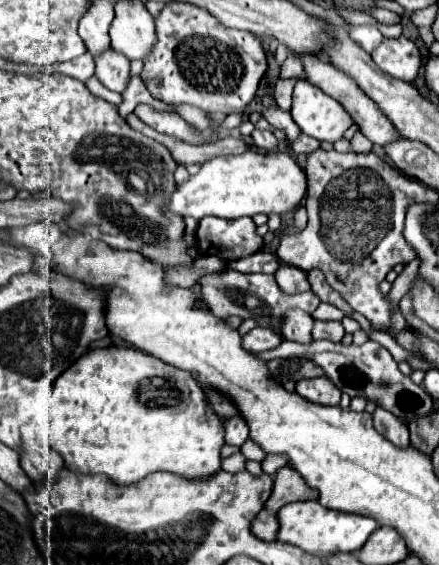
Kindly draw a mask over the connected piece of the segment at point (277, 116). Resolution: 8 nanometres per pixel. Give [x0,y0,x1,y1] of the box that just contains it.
[263,105,301,143]

